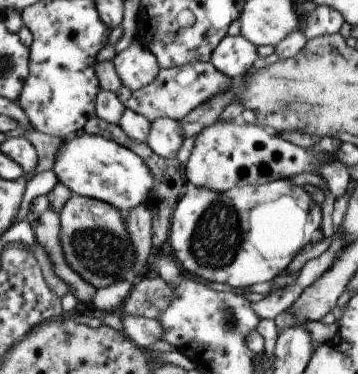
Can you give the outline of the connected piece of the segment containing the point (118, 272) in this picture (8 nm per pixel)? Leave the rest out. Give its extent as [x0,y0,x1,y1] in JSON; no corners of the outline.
[59,194,135,288]

